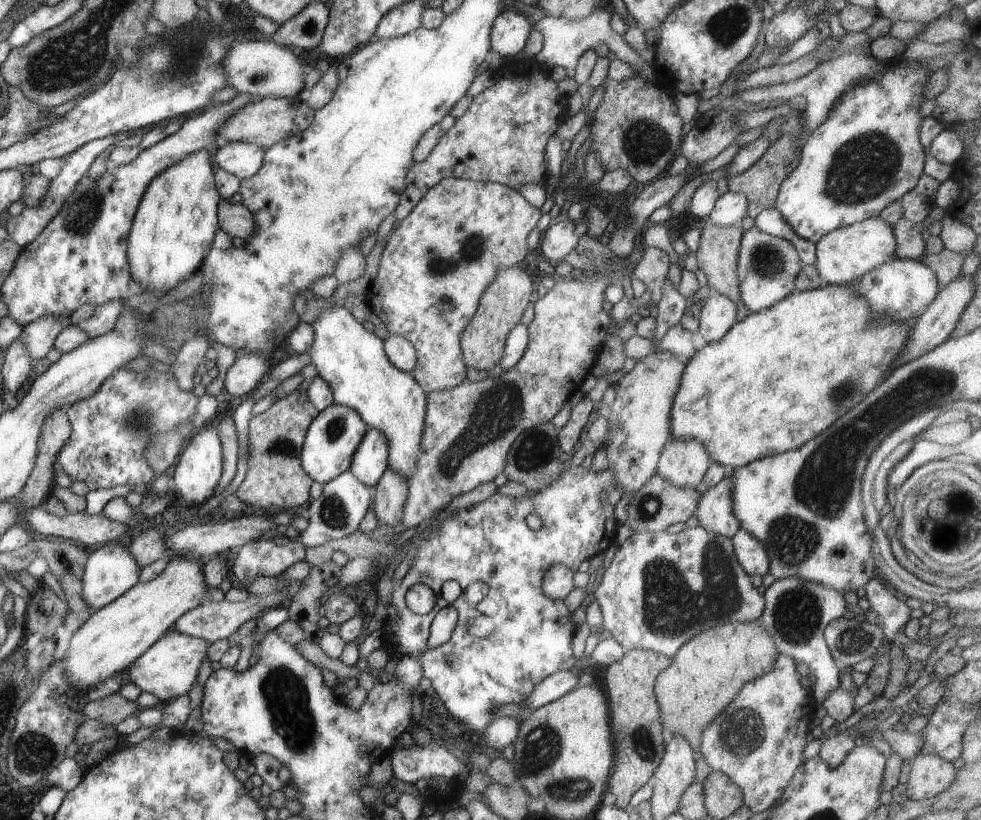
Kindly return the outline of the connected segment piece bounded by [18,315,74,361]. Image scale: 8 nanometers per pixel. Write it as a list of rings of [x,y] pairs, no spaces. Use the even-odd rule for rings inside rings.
[[[50,315],[36,319],[24,326],[18,339],[23,342],[33,360],[46,357],[53,348],[56,337],[70,325],[74,325],[70,315]]]

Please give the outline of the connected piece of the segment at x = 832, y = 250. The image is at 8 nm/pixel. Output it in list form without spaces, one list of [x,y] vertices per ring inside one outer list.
[[[878,217],[837,228],[826,233],[816,244],[816,268],[828,285],[852,285],[864,274],[896,256],[897,242],[893,225]]]

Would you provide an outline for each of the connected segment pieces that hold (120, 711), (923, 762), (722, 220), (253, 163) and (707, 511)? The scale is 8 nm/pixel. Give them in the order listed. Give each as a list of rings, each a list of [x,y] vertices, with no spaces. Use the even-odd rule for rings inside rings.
[[[115,693],[97,700],[90,700],[90,703],[85,705],[84,714],[87,719],[114,726],[126,720],[130,715],[135,716],[139,710],[136,701],[130,702]]]
[[[936,754],[916,755],[912,760],[910,778],[906,784],[907,794],[915,801],[925,801],[938,796],[950,788],[956,778],[956,768],[952,762],[942,760]]]
[[[728,191],[716,201],[715,209],[708,216],[708,221],[720,226],[738,225],[747,216],[747,196]]]
[[[228,141],[215,149],[214,162],[227,173],[247,179],[264,166],[265,151],[254,143]]]
[[[724,477],[699,498],[695,510],[699,524],[708,532],[730,538],[740,529],[738,519],[732,510],[732,485],[731,478]]]

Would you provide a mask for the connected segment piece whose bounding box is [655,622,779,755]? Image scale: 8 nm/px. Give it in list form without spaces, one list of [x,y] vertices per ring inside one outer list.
[[[724,622],[714,630],[706,630],[696,638],[691,638],[678,649],[672,658],[672,664],[656,677],[655,697],[661,712],[661,725],[670,730],[670,734],[683,736],[690,743],[692,750],[699,755],[703,730],[725,711],[744,684],[764,676],[775,668],[778,653],[772,637],[759,622],[756,624]]]

